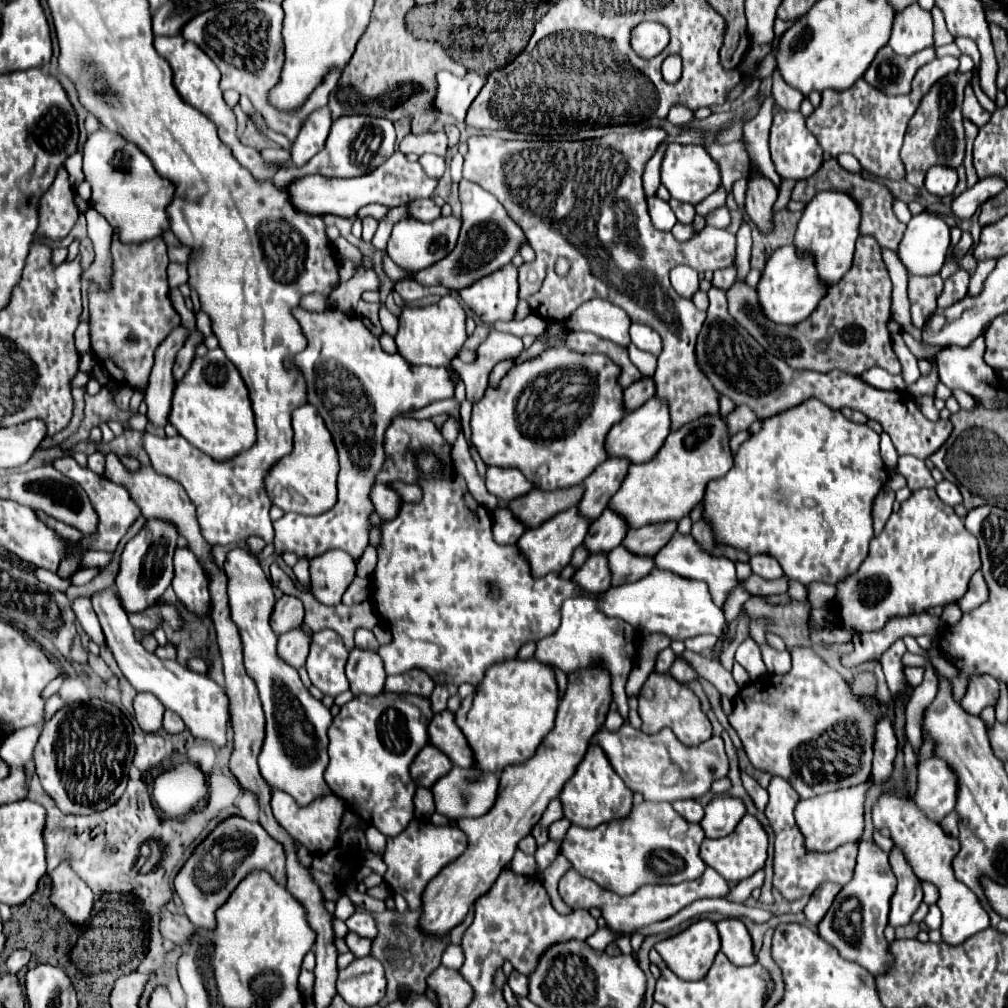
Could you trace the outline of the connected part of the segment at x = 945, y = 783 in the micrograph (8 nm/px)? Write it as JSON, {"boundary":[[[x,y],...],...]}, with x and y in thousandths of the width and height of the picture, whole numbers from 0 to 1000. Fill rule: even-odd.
{"boundary":[[[921,753],[911,759],[909,801],[925,814],[935,814],[946,803],[948,775],[946,767],[935,753]]]}

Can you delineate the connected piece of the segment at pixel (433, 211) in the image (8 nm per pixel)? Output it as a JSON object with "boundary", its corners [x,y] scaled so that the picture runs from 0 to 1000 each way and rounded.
{"boundary":[[[415,197],[407,201],[407,217],[415,219],[433,219],[438,215],[438,207],[429,199],[429,197]]]}

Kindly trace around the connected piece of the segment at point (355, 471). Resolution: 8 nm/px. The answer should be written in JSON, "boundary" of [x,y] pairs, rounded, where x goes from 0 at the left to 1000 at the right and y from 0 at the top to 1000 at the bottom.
{"boundary":[[[300,305],[292,307],[292,314],[306,336],[306,344],[292,354],[290,362],[300,366],[306,384],[306,400],[319,412],[335,445],[335,499],[313,513],[284,509],[280,515],[272,517],[272,543],[276,551],[286,547],[294,549],[296,555],[312,555],[325,545],[341,545],[353,559],[365,543],[367,511],[371,509],[367,487],[383,457],[381,430],[385,422],[405,408],[446,396],[452,384],[450,372],[454,370],[427,362],[413,362],[409,368],[407,360],[395,350],[383,350],[375,334],[371,334],[355,314],[345,314],[331,307],[310,311]]]}

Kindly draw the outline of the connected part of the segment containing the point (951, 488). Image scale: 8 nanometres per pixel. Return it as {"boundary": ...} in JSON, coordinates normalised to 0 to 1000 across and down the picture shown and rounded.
{"boundary":[[[933,477],[931,481],[929,481],[929,489],[931,489],[931,493],[938,499],[938,501],[950,501],[950,499],[954,499],[954,491],[952,491],[952,485],[950,485],[950,481],[946,481],[946,479],[942,479],[942,477]]]}

